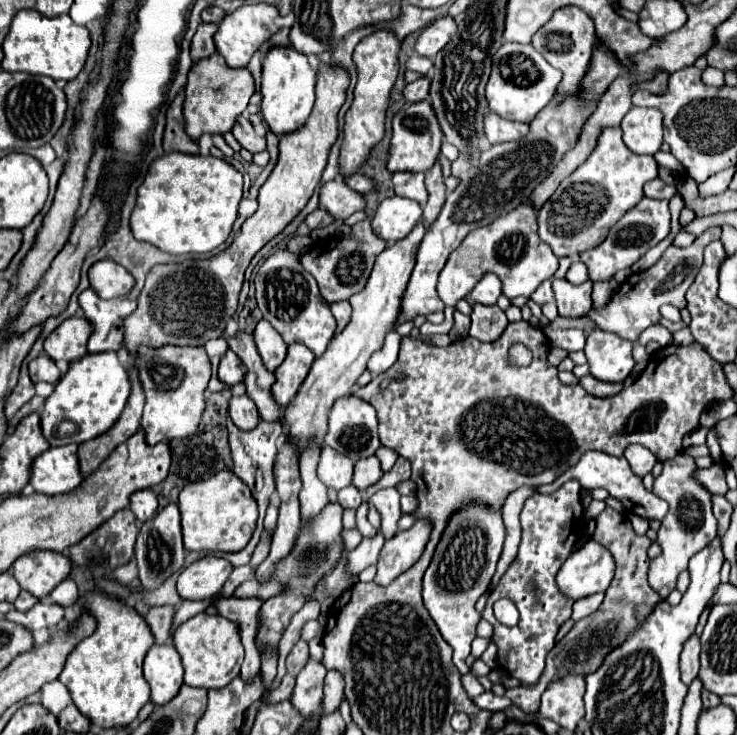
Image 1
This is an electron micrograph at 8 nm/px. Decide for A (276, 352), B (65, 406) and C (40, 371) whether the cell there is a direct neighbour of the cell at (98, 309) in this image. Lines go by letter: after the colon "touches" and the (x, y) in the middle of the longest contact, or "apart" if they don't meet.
A: apart
B: touches (101, 352)
C: apart

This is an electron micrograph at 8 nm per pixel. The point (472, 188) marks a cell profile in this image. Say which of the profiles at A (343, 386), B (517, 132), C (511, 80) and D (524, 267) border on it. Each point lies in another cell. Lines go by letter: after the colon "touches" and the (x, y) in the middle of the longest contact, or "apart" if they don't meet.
A: touches (409, 278)
B: touches (512, 141)
C: touches (539, 112)
D: touches (462, 241)

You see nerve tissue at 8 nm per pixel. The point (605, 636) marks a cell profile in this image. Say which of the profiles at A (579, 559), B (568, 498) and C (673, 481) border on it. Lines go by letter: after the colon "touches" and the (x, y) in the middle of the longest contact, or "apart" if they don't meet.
A: touches (612, 558)
B: touches (539, 676)
C: touches (650, 585)

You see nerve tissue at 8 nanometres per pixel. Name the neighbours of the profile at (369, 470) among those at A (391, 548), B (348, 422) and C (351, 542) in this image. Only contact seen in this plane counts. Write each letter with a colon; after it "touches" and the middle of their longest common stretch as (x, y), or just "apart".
A: apart
B: touches (363, 458)
C: apart

